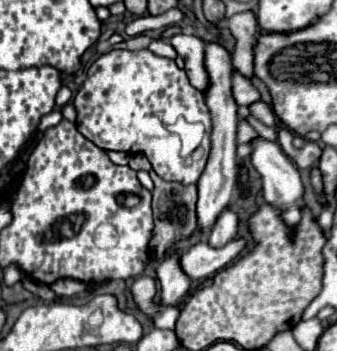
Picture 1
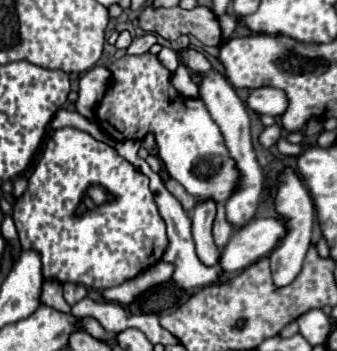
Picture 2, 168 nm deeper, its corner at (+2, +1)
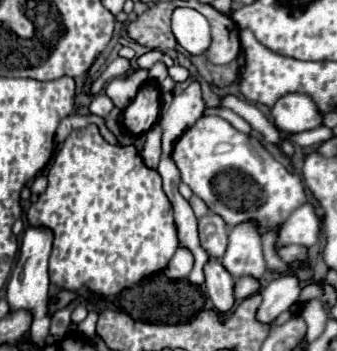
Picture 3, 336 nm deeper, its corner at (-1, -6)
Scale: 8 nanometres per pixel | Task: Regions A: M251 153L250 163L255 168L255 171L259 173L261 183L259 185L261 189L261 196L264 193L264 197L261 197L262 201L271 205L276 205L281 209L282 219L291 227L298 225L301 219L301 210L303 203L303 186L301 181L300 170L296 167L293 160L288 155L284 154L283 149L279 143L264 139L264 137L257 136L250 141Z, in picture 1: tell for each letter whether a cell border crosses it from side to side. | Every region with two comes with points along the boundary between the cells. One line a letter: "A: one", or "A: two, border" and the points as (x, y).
A: one

